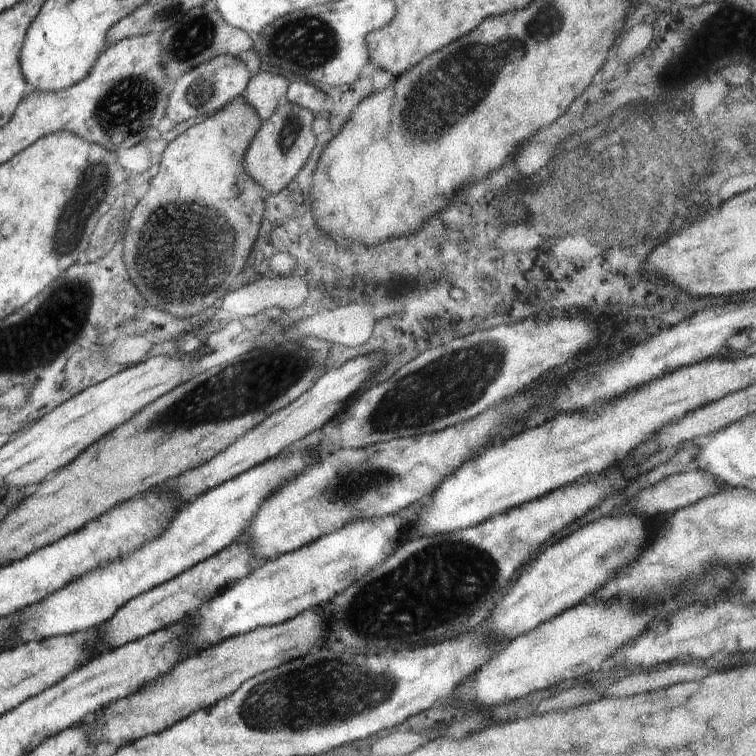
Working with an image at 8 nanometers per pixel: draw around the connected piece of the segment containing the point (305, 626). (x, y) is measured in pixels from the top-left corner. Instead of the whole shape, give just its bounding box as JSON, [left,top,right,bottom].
[83,609,324,749]

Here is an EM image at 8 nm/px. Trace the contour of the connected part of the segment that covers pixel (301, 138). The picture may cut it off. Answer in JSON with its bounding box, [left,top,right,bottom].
[245,100,316,195]

